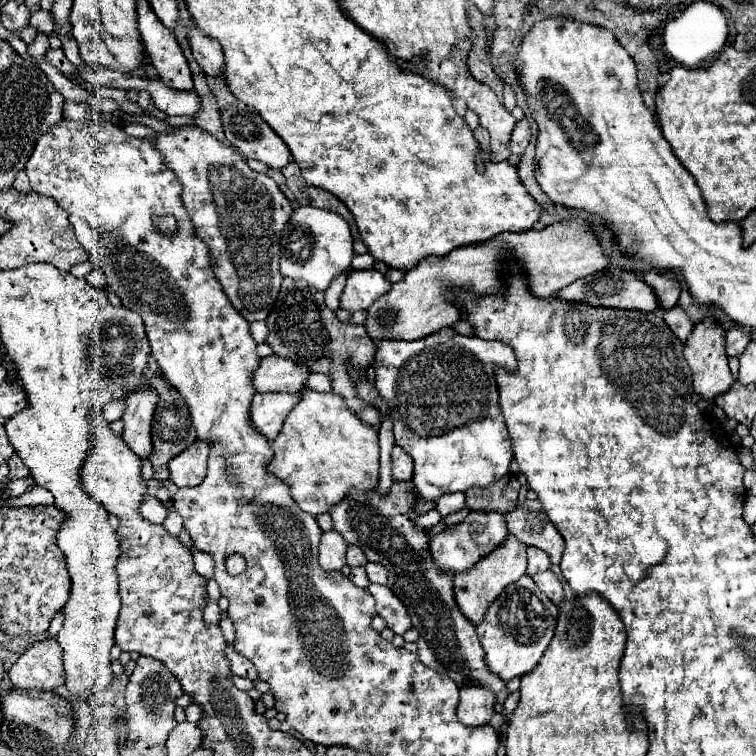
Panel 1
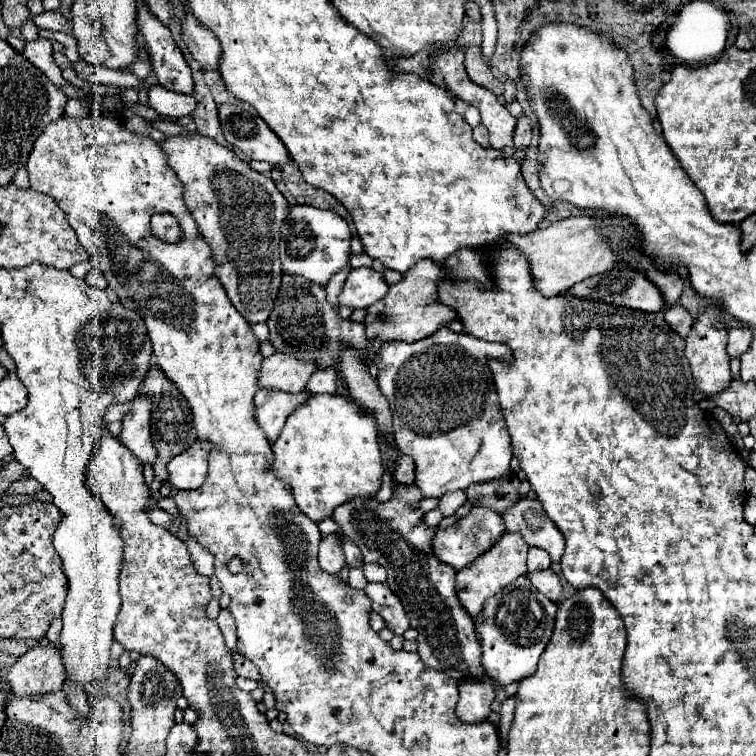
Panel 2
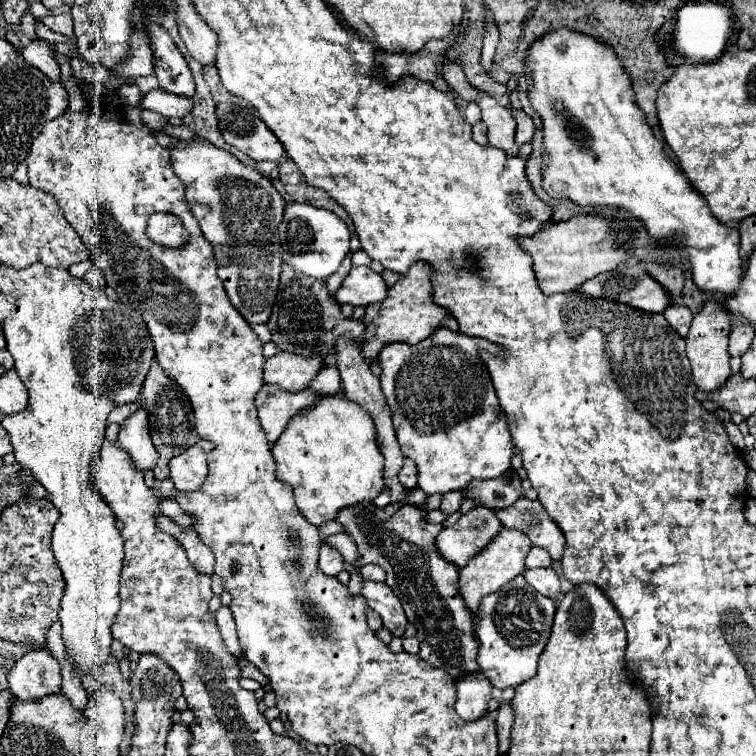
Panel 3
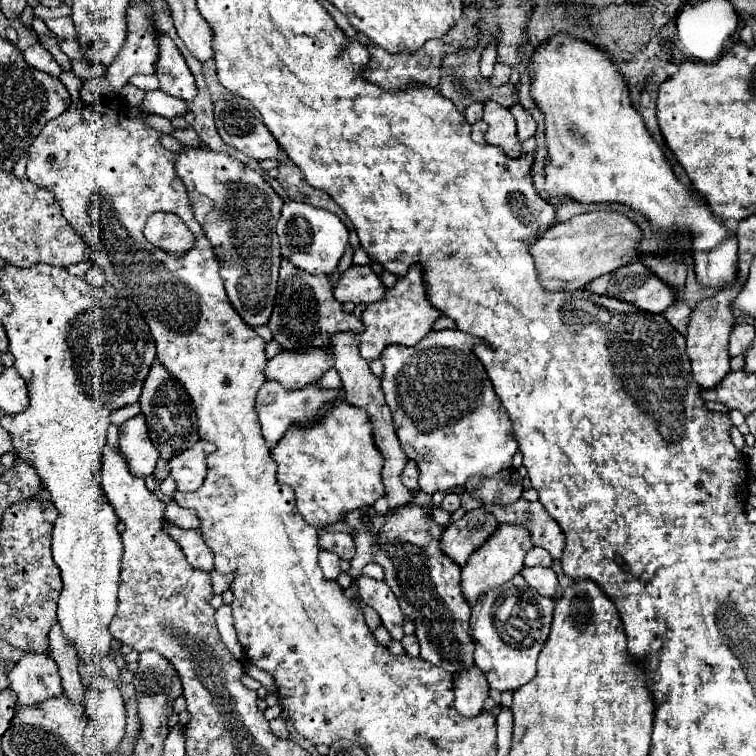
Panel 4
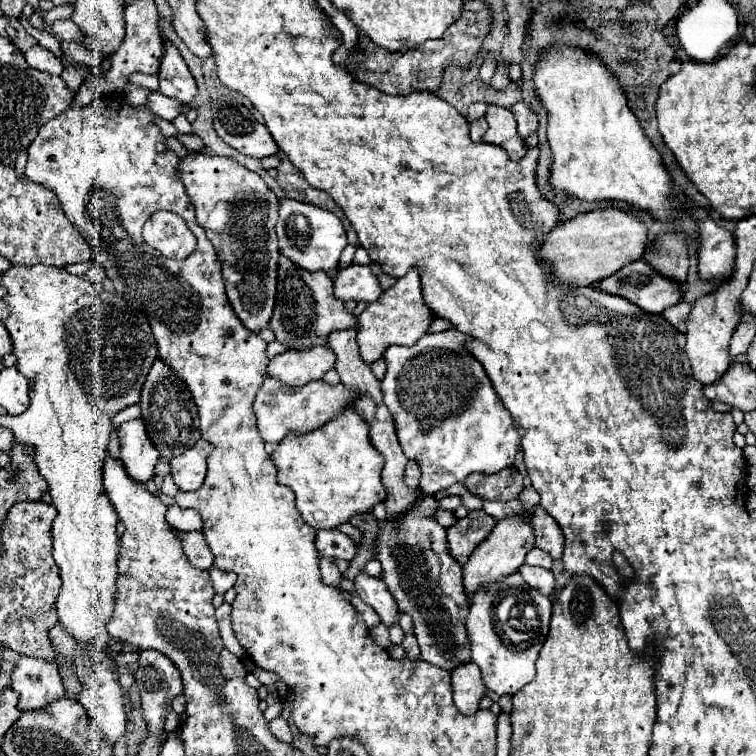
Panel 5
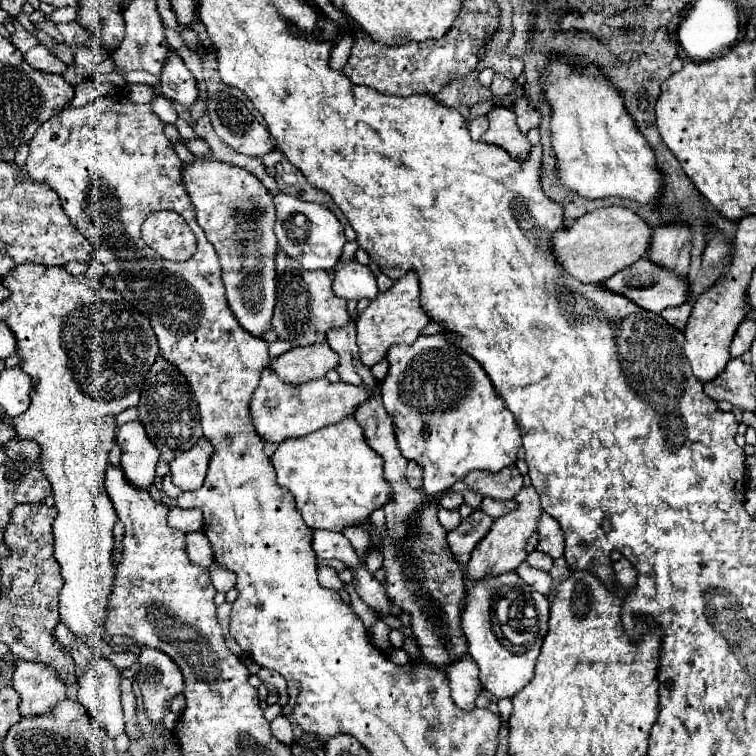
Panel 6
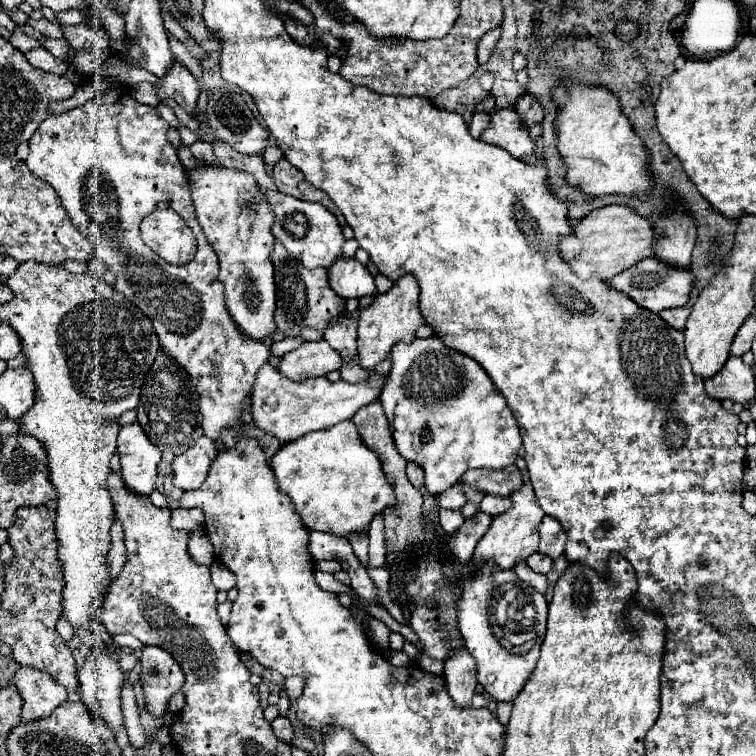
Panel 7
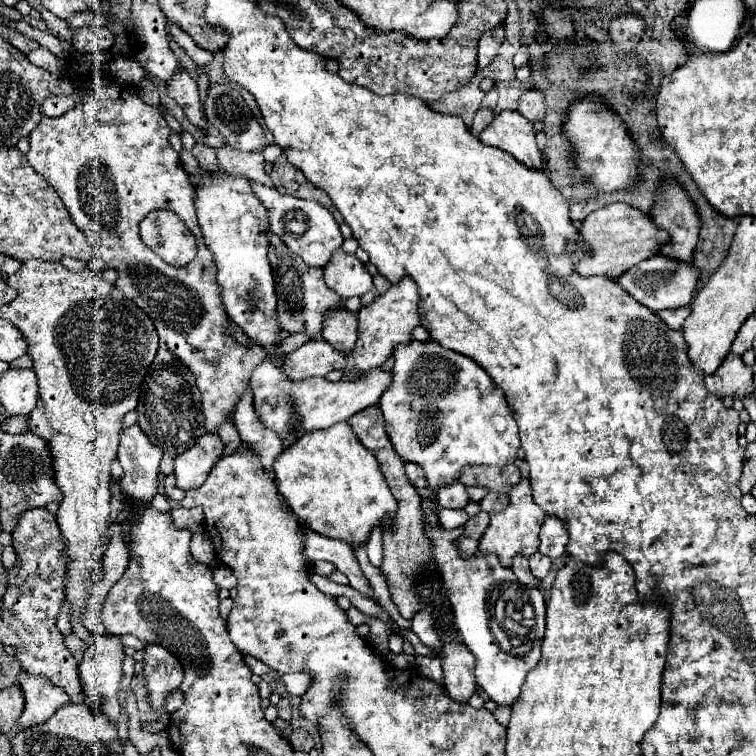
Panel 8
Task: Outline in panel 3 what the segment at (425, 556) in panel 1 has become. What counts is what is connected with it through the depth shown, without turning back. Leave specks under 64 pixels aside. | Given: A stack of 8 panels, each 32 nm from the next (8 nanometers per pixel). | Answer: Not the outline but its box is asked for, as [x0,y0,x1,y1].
[336,488,480,678]

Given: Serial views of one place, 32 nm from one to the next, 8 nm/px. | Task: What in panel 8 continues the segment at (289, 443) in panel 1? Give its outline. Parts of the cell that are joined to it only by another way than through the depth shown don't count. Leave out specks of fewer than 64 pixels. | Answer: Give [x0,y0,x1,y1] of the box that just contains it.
[276,422,396,550]

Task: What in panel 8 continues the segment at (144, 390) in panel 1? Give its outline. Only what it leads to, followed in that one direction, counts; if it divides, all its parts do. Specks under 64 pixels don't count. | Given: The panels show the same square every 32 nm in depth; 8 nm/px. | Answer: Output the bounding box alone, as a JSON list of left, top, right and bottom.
[118,424,162,510]

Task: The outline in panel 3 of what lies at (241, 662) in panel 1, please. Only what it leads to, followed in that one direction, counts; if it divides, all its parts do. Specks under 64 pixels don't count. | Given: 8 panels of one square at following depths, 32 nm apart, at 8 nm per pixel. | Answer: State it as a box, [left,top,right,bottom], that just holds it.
[238,658,268,686]

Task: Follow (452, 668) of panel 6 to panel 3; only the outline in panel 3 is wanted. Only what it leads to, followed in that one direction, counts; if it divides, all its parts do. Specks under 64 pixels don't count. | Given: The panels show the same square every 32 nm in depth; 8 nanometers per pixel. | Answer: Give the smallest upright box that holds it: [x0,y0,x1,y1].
[456,672,492,720]

